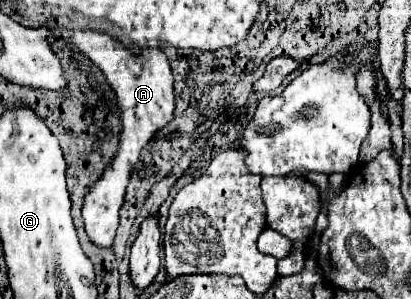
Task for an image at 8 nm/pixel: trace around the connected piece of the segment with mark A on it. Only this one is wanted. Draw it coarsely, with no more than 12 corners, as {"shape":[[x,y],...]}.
{"shape":[[102,30],[66,40],[106,76],[120,144],[84,196],[86,234],[112,246],[140,150],[174,114],[160,48],[132,54]]}

